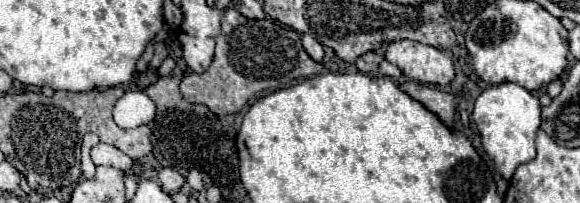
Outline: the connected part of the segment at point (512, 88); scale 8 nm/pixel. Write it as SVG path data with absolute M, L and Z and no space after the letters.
M501 83L487 87L475 101L473 121L481 131L481 143L501 177L511 179L515 169L535 159L535 133L541 121L539 101L517 83Z

